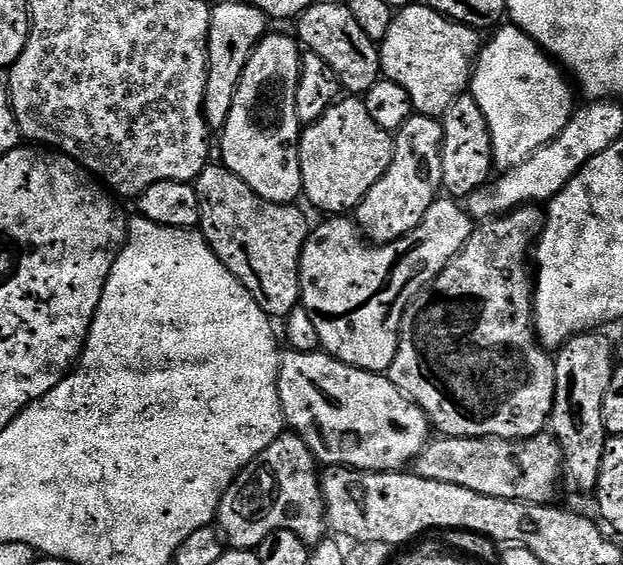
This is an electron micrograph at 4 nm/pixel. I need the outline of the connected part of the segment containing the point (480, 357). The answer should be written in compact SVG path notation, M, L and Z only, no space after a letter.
M539 205L519 206L508 214L501 214L499 218L490 218L481 221L473 229L472 234L466 240L466 244L442 268L442 272L429 286L418 291L412 298L412 303L404 309L404 315L400 321L400 339L398 340L398 352L394 356L394 364L386 372L397 388L402 391L413 404L420 407L420 411L428 417L429 423L436 426L441 435L449 438L533 438L535 434L545 433L552 416L554 404L554 392L556 391L556 363L553 355L540 345L536 336L536 327L532 317L532 299L534 297L534 274L530 269L530 255L544 228L546 214Z

